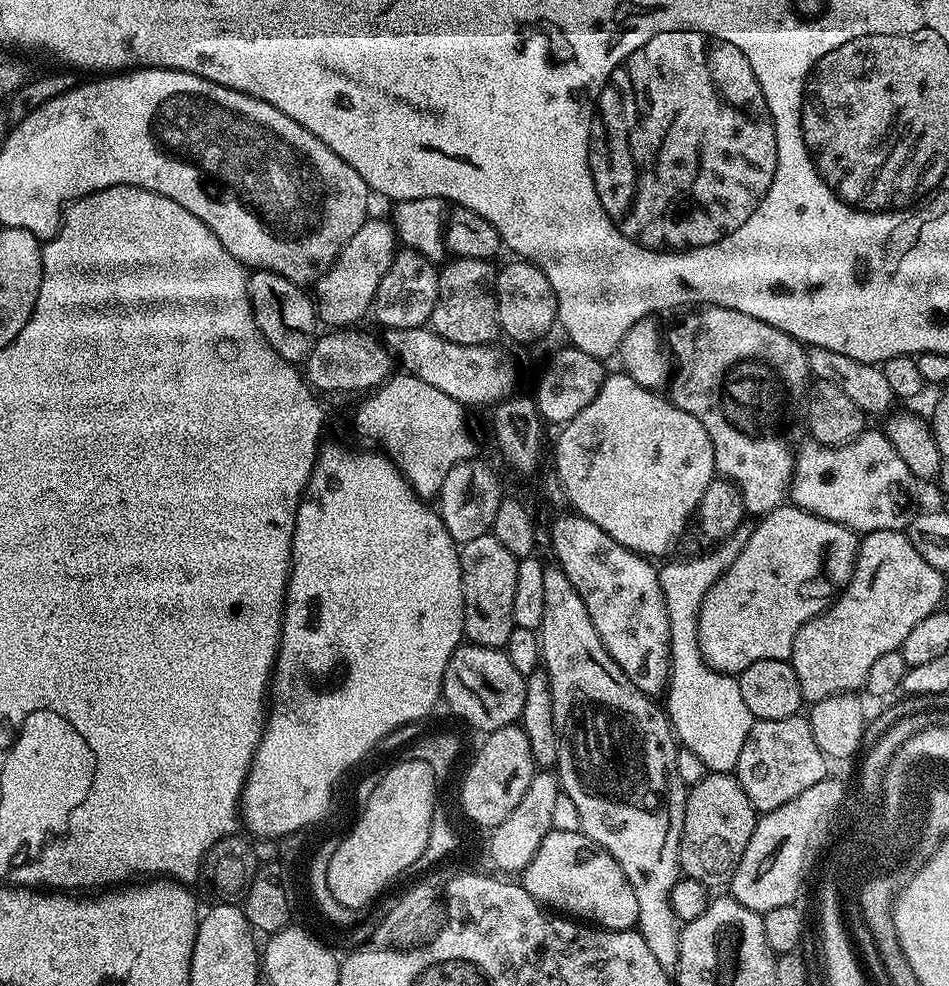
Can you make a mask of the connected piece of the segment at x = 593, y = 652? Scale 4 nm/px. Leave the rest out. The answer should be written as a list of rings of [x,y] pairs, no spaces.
[[[552,562],[552,565],[549,563],[544,569],[542,579],[544,581],[546,610],[542,610],[542,622],[538,629],[538,635],[542,668],[548,674],[548,681],[552,683],[554,726],[560,739],[560,758],[558,761],[560,787],[563,795],[568,796],[570,802],[574,802],[574,806],[578,809],[580,831],[585,832],[598,846],[605,848],[618,862],[618,866],[622,866],[622,870],[634,890],[634,898],[638,898],[638,918],[636,919],[635,931],[639,932],[642,942],[646,942],[650,954],[654,954],[658,966],[669,970],[675,969],[680,957],[682,921],[674,914],[674,906],[670,906],[670,890],[674,890],[677,880],[681,879],[682,876],[680,870],[680,839],[682,838],[684,798],[686,795],[686,785],[682,782],[682,778],[678,778],[678,762],[676,761],[678,741],[672,731],[667,711],[661,705],[659,708],[653,697],[648,696],[642,690],[638,690],[638,686],[634,686],[634,682],[630,682],[630,678],[626,678],[626,674],[618,666],[618,662],[614,662],[614,658],[610,658],[606,646],[602,646],[602,638],[598,638],[598,630],[594,630],[594,622],[590,622],[590,614],[586,614],[586,606],[582,602],[582,598],[578,598],[578,590],[574,590],[574,586],[570,586],[570,578],[566,578],[566,574],[560,569],[559,563]]]

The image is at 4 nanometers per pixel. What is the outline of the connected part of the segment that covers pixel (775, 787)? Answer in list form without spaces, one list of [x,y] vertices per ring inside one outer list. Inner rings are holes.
[[[797,714],[781,720],[755,721],[742,746],[742,754],[738,754],[734,775],[757,813],[763,814],[782,806],[782,802],[790,802],[790,798],[798,798],[802,790],[810,790],[810,786],[822,782],[829,775],[828,767],[829,761],[818,742],[814,742],[807,719]]]

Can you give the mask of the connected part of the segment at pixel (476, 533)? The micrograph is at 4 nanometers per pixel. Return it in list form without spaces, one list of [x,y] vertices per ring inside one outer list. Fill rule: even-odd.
[[[473,458],[456,464],[454,470],[446,474],[438,497],[438,511],[452,539],[463,546],[474,538],[489,535],[501,499],[500,480],[492,473],[491,466],[483,464],[480,458]]]

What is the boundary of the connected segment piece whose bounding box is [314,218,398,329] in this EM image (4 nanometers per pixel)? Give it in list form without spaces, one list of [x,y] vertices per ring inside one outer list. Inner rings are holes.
[[[369,218],[364,221],[362,226],[358,226],[358,234],[354,234],[354,238],[350,238],[350,242],[346,242],[346,246],[342,246],[342,250],[336,256],[336,260],[327,268],[323,276],[315,281],[314,291],[315,306],[319,319],[324,320],[333,329],[346,328],[349,326],[359,325],[360,319],[365,315],[369,315],[372,299],[376,297],[378,290],[378,282],[382,282],[382,274],[386,274],[386,270],[390,266],[390,262],[396,257],[398,251],[398,237],[395,228],[387,219],[375,220]]]

